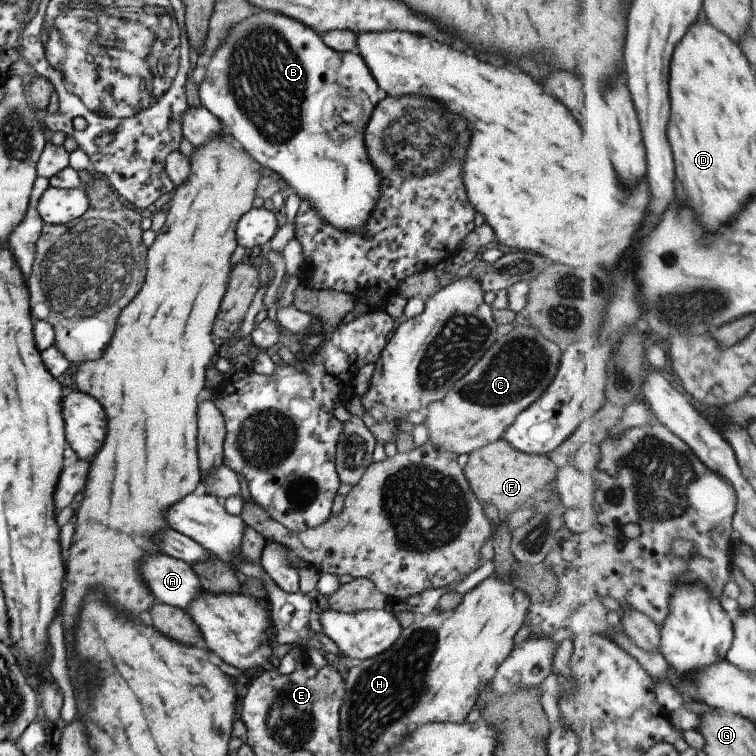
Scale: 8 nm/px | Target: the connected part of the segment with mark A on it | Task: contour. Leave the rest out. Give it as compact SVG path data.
M163 554L149 556L139 570L147 588L159 602L183 611L199 592L199 577L195 576L190 565L177 558Z

